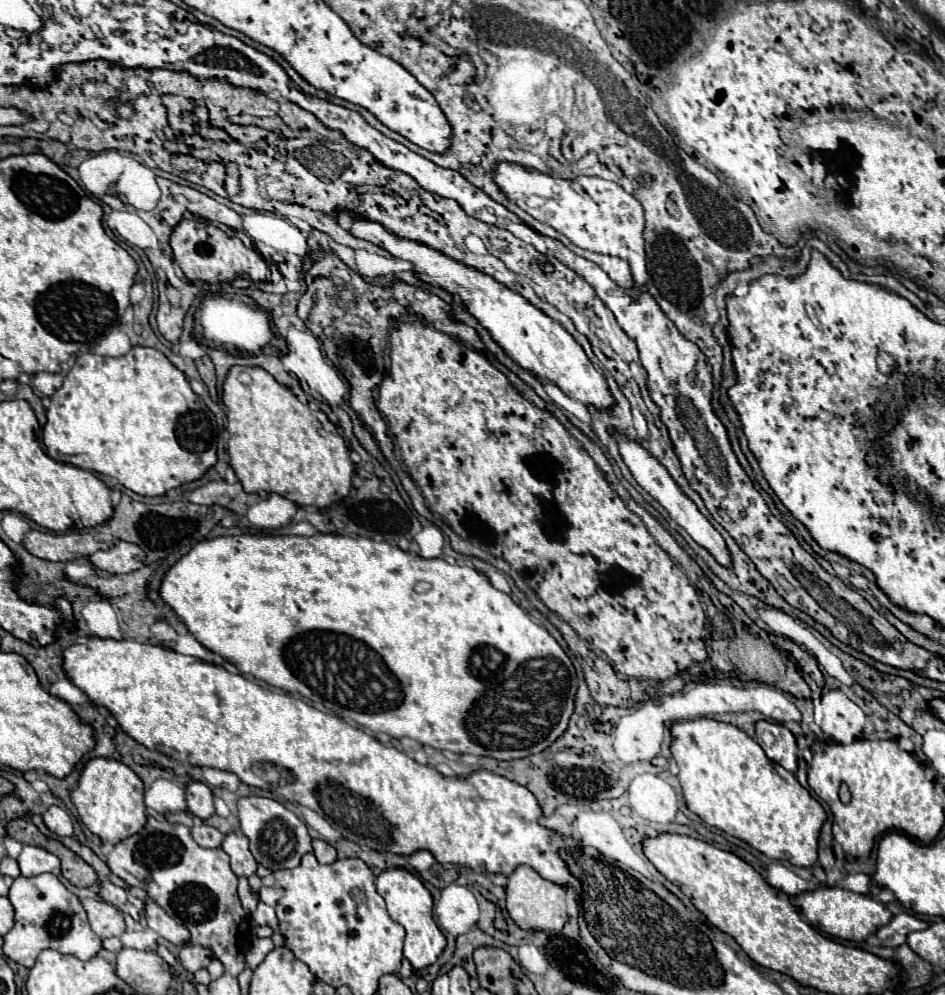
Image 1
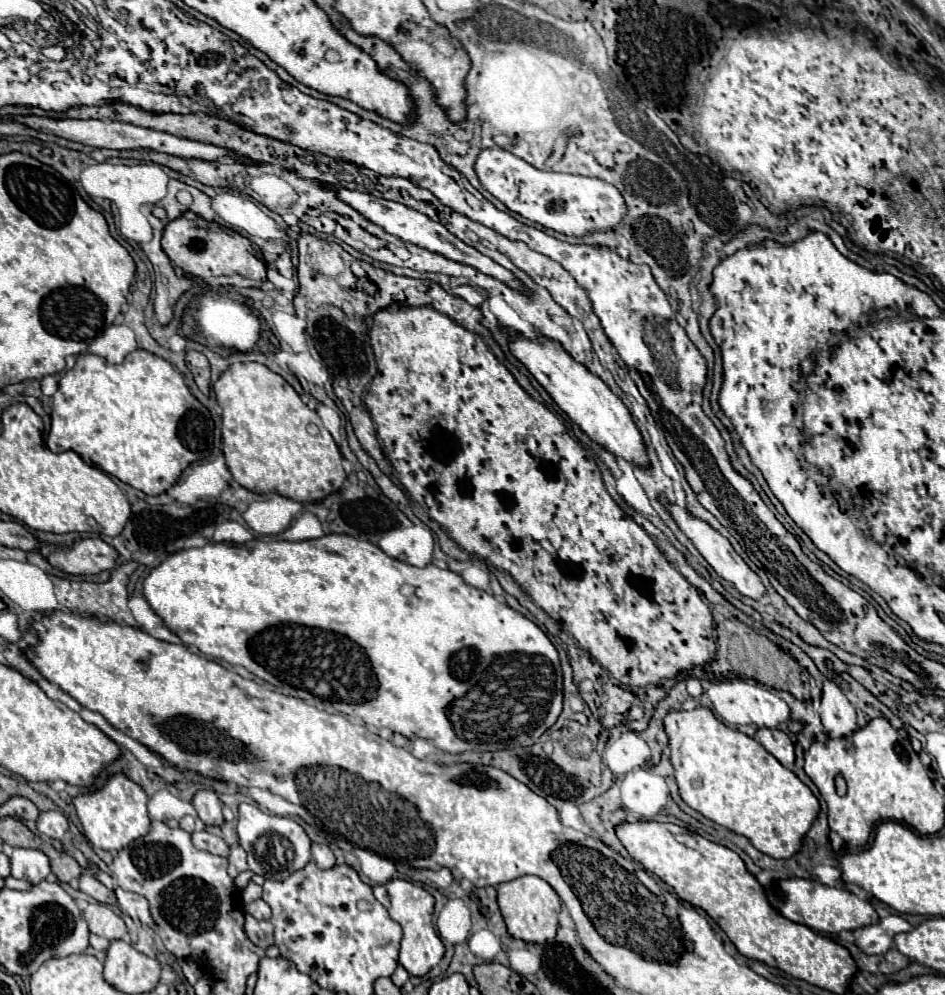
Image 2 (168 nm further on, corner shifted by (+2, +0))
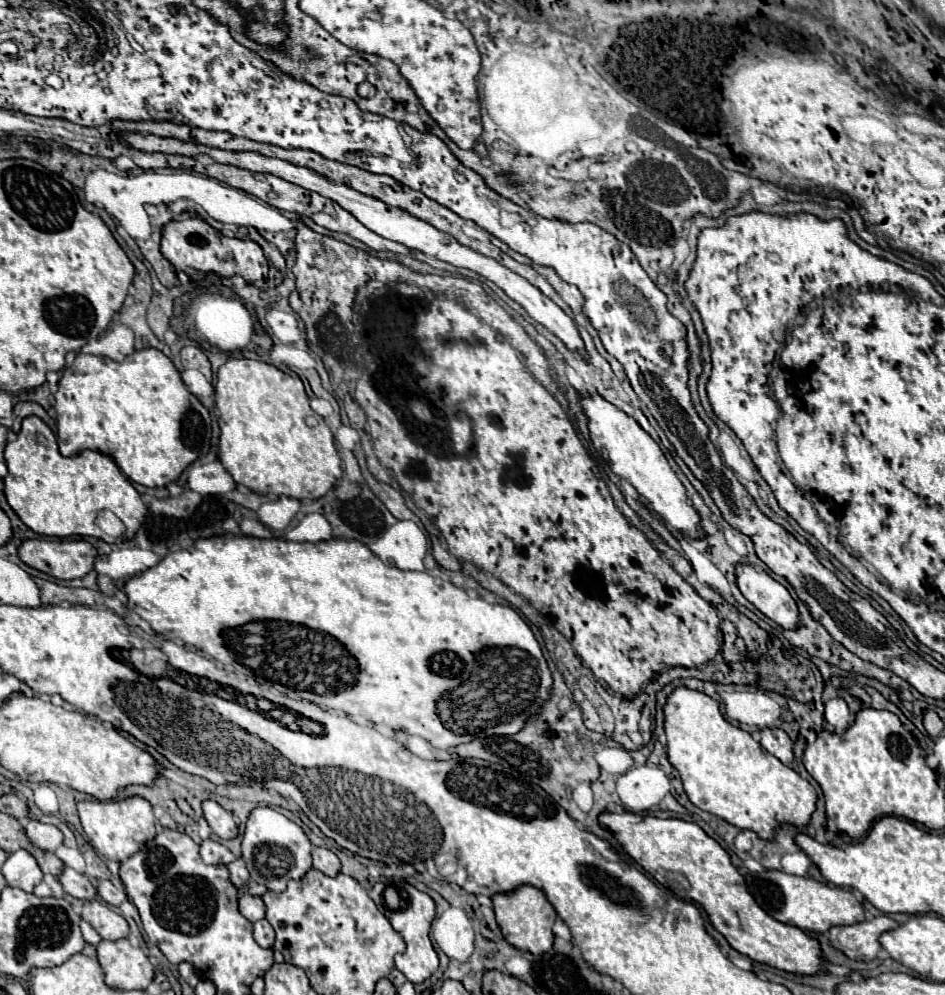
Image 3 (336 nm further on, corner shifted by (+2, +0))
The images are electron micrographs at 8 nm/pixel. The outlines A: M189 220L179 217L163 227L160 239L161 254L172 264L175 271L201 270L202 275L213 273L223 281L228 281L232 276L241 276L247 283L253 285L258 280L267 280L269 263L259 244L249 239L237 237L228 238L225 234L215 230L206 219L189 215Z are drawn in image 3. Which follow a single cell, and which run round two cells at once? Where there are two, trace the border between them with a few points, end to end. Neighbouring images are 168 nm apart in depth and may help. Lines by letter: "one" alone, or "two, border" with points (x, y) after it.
A: one

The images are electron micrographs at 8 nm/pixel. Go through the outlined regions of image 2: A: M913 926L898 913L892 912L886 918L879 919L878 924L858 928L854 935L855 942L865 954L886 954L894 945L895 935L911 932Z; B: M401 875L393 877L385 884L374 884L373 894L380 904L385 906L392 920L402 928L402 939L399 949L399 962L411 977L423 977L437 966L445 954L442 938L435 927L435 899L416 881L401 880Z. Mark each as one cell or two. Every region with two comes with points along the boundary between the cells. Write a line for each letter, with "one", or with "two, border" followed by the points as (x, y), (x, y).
A: one
B: one

